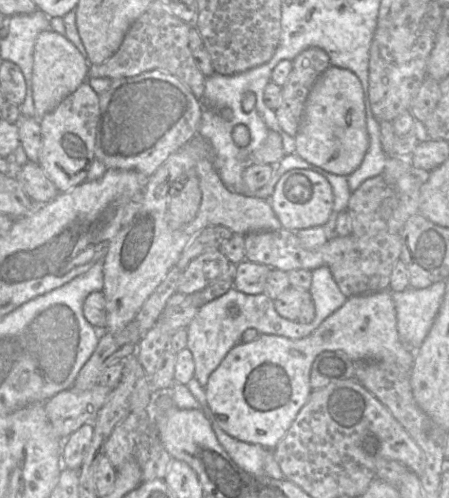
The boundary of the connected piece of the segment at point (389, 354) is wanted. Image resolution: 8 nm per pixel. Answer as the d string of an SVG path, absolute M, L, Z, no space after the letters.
M389 289L350 297L305 338L293 340L262 334L250 343L240 343L233 347L210 375L205 387L208 406L219 427L238 441L273 450L286 435L313 392L310 384L312 364L324 351L342 351L353 361L378 360L394 363L408 372L413 366L415 354L399 339L395 304Z

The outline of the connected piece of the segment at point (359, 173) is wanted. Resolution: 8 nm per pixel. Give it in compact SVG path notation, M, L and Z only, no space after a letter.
M365 100L365 102L367 105L366 125L369 147L361 165L347 176L351 192L357 190L365 180L382 175L388 157L382 149L379 122L372 113L369 100Z

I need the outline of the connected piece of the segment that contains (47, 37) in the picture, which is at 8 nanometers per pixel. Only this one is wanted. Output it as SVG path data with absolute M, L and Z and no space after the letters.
M52 30L42 31L35 42L33 54L32 96L36 119L53 111L67 96L88 79L90 64L66 38Z

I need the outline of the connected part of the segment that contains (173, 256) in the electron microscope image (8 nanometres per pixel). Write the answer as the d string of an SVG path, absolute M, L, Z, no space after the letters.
M181 148L171 154L147 181L141 207L132 220L123 225L110 242L104 257L103 294L106 300L106 329L119 332L133 321L147 298L177 264L183 250L191 239L211 226L224 226L234 234L246 236L251 233L276 231L282 225L272 209L270 200L239 194L228 189L210 160L192 158Z

